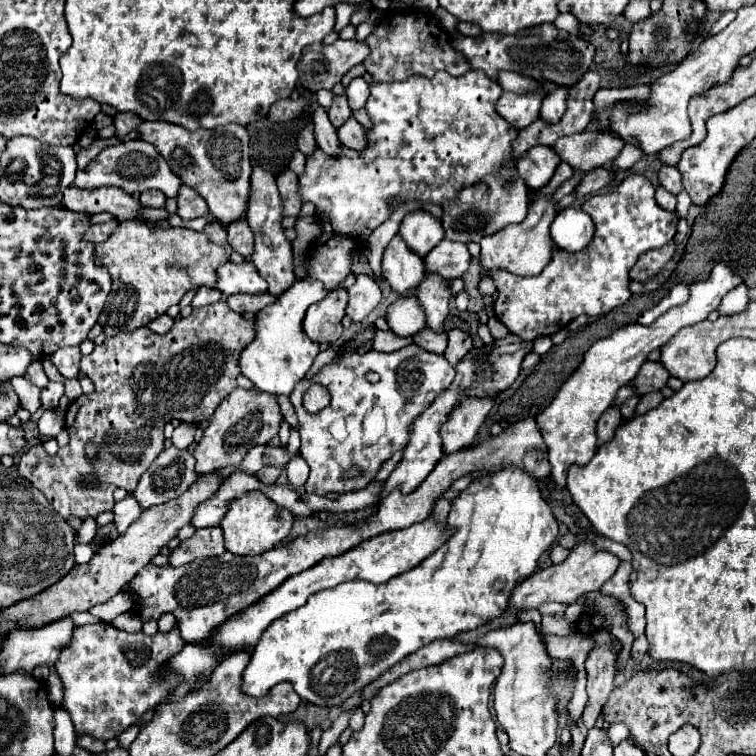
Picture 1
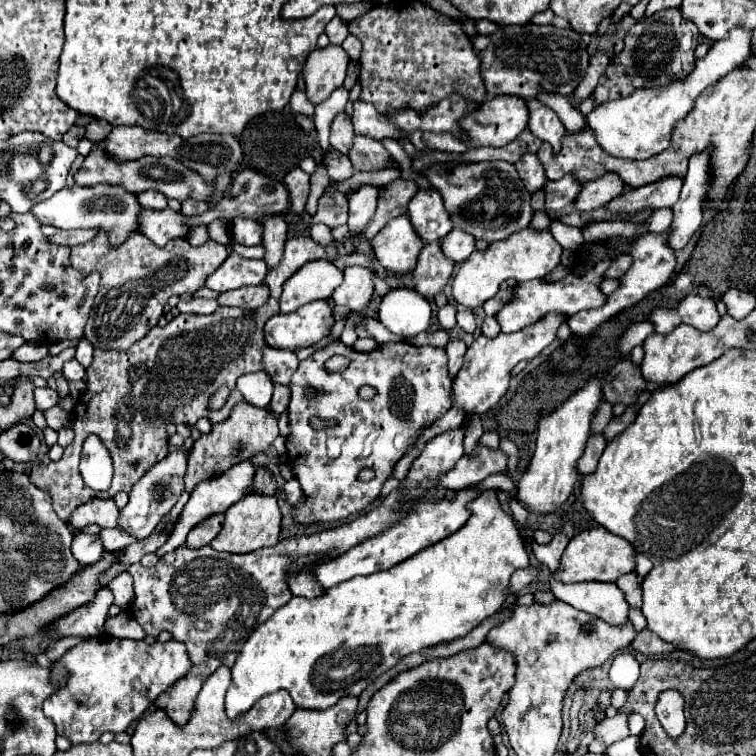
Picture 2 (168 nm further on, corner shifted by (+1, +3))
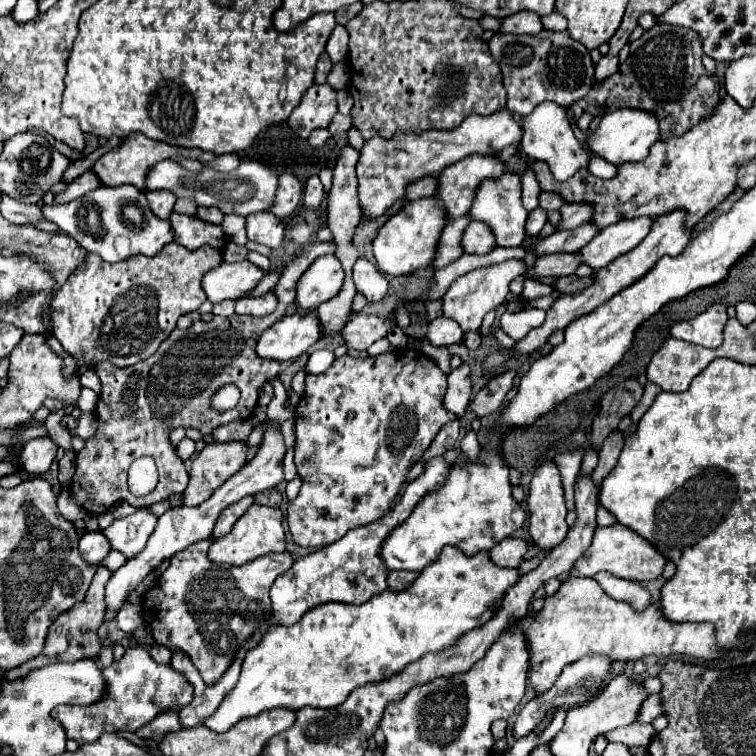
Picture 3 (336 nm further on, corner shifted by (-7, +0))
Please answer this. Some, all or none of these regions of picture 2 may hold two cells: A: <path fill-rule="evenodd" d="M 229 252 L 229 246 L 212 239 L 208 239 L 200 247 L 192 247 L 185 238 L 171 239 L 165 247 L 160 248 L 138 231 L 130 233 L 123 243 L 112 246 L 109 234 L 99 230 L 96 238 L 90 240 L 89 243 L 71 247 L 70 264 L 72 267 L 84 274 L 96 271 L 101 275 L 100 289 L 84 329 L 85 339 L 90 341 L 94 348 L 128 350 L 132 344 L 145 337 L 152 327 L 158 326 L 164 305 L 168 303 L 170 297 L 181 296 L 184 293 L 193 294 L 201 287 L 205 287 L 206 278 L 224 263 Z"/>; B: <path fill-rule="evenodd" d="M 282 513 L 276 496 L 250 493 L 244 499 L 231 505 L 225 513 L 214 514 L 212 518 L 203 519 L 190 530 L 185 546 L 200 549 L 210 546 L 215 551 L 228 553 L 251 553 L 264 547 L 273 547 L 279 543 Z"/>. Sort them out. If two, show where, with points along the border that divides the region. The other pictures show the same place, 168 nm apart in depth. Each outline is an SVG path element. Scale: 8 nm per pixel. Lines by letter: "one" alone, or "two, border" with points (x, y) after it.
A: one
B: two, border (223, 513), (224, 519), (221, 527), (209, 545)

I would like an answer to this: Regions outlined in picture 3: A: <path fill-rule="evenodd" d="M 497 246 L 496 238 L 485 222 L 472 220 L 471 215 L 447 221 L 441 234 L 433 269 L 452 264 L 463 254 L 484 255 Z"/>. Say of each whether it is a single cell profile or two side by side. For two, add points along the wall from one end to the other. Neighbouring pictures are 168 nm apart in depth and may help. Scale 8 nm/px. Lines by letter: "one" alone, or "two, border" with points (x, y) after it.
A: two, border (472, 220), (464, 228), (461, 236), (461, 247), (464, 253)

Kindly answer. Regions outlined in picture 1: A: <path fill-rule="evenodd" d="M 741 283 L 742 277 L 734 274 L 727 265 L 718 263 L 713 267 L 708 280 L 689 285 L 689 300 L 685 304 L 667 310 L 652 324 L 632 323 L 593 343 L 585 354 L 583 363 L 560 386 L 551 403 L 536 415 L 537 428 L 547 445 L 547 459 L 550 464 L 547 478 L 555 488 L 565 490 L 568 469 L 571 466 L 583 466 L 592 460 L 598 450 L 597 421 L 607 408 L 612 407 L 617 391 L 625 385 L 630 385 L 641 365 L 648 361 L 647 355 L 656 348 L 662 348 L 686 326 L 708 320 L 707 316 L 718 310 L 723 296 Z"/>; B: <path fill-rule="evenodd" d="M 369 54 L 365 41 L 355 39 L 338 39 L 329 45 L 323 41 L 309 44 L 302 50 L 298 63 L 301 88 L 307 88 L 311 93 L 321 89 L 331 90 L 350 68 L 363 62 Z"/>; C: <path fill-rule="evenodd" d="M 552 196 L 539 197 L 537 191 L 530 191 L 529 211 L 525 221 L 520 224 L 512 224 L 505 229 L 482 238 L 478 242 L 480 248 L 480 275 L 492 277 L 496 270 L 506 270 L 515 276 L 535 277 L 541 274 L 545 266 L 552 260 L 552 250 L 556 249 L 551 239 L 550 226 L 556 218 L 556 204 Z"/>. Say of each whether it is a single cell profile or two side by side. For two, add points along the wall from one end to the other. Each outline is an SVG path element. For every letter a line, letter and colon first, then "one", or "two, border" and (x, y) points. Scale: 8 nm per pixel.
A: one
B: one
C: one

